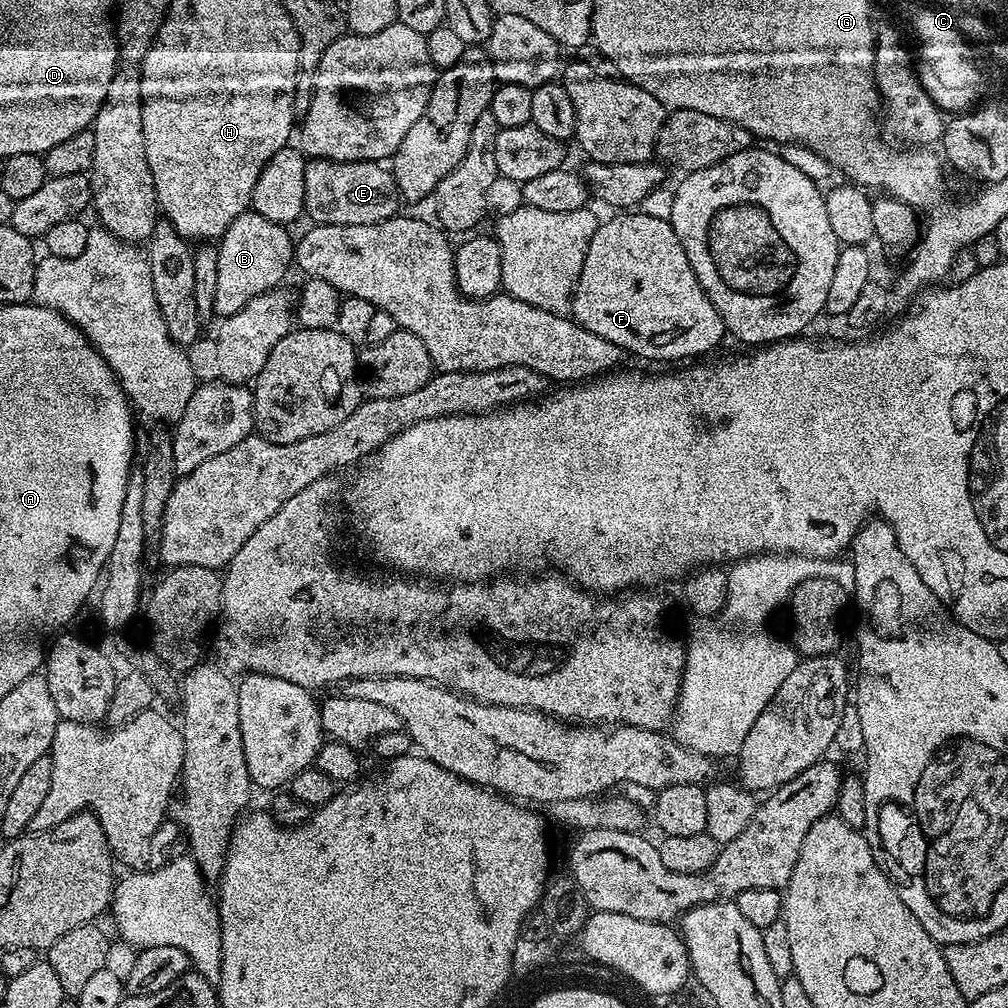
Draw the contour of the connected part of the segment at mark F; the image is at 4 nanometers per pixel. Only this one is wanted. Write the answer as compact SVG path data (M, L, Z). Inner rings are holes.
M624 210L613 215L616 216L613 220L605 219L598 226L594 238L590 238L590 246L586 250L586 262L582 262L582 274L578 278L576 289L572 291L571 319L586 330L590 330L590 334L598 334L602 338L607 338L609 342L614 342L614 346L621 348L625 354L632 355L633 352L634 355L641 356L644 360L684 360L680 362L688 362L693 358L703 357L700 356L703 352L714 351L723 340L726 340L726 329L722 318L718 314L718 310L714 310L714 302L710 302L710 298L702 290L702 286L690 266L690 258L686 258L686 250L682 250L682 242L678 242L678 234L674 234L671 224L663 215L651 216L648 212L640 211L644 210Z

